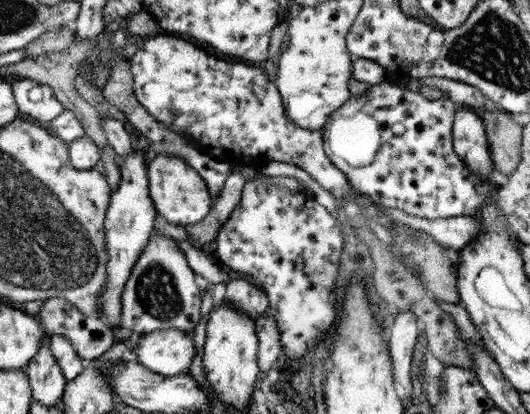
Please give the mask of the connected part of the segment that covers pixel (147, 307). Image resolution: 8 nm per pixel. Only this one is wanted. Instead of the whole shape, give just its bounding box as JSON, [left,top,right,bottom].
[121,235,201,333]

